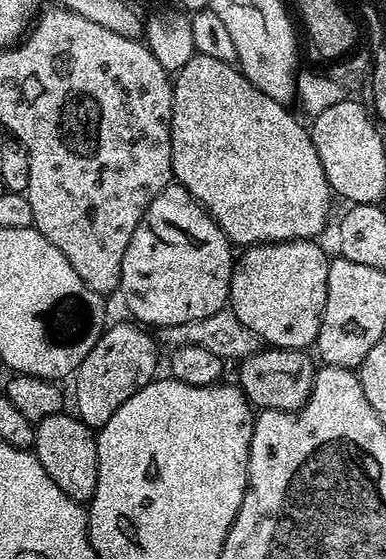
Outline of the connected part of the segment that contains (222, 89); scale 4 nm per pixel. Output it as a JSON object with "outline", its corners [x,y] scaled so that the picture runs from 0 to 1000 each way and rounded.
{"outline":[[[508,93],[469,123],[453,125],[446,148],[446,313],[453,329],[482,335],[482,342],[492,342],[508,361],[554,390],[604,440],[640,442],[681,438],[697,431],[819,428],[826,426],[826,417],[837,413],[839,401],[850,395],[850,379],[860,374],[860,360],[865,361],[860,336],[850,333],[845,306],[834,299],[834,284],[824,284],[824,270],[808,254],[806,236],[754,202],[751,195],[744,186],[681,168],[598,109],[554,106],[547,98]]]}

